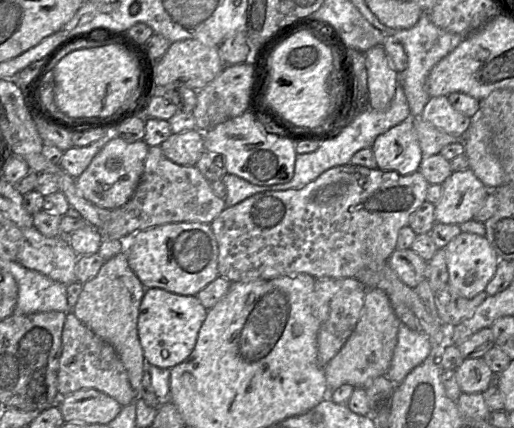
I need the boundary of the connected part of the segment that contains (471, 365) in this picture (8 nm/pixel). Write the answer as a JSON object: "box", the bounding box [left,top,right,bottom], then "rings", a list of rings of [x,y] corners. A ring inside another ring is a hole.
{"box":[455,358,493,393],"rings":[[[483,358],[465,359],[455,370],[462,393],[483,393],[490,386],[493,372]]]}

